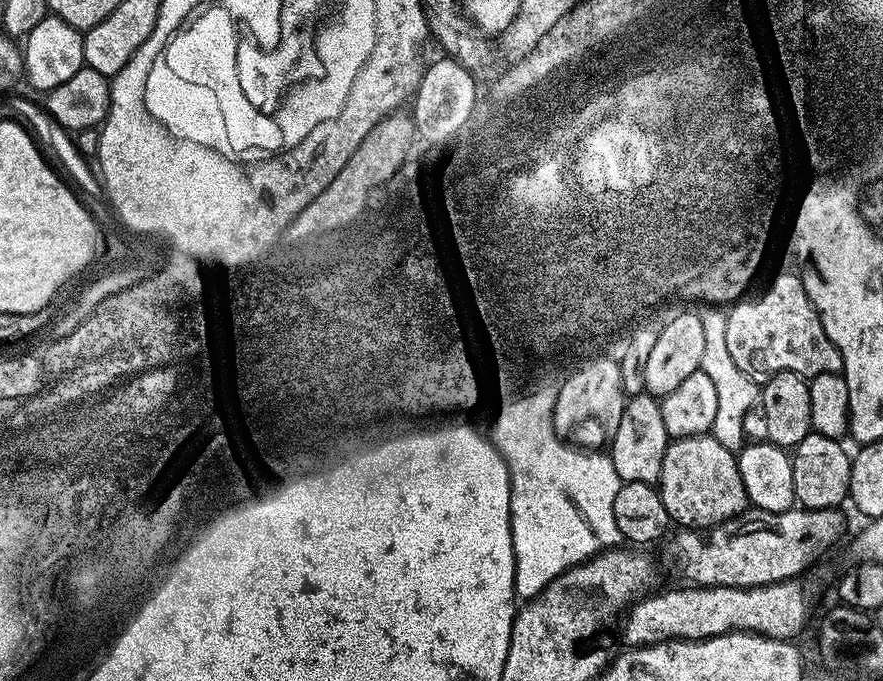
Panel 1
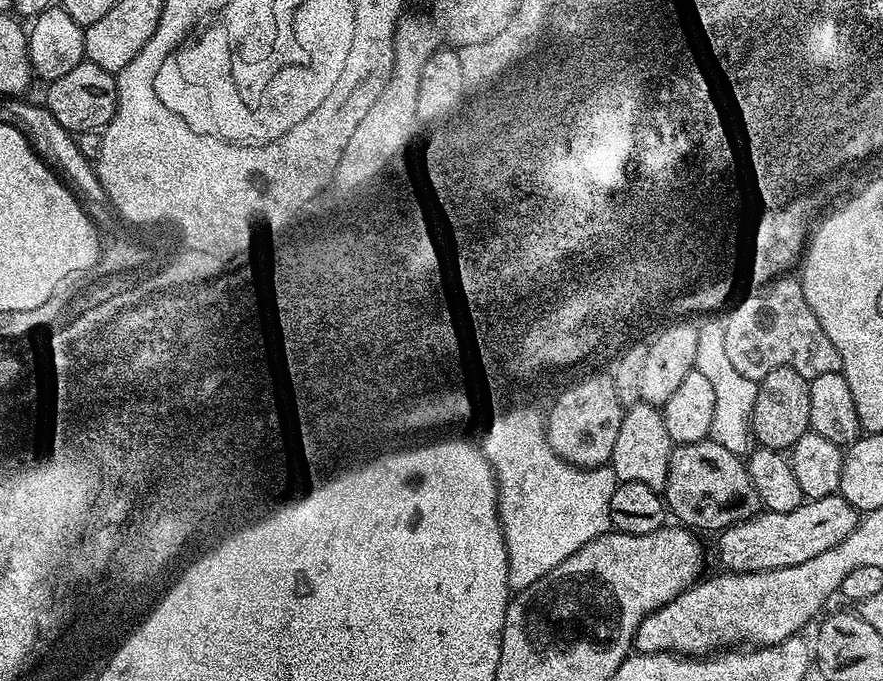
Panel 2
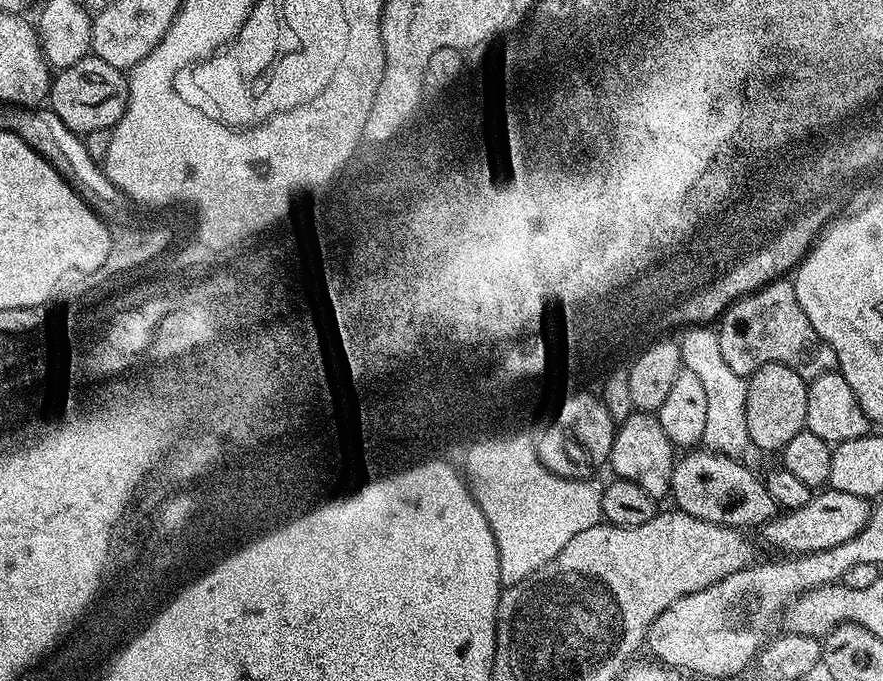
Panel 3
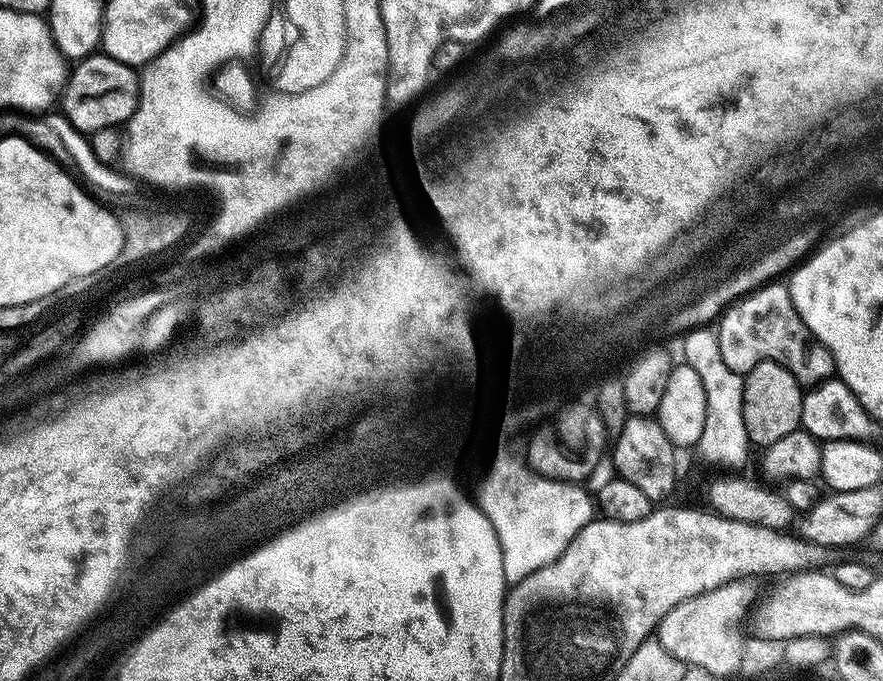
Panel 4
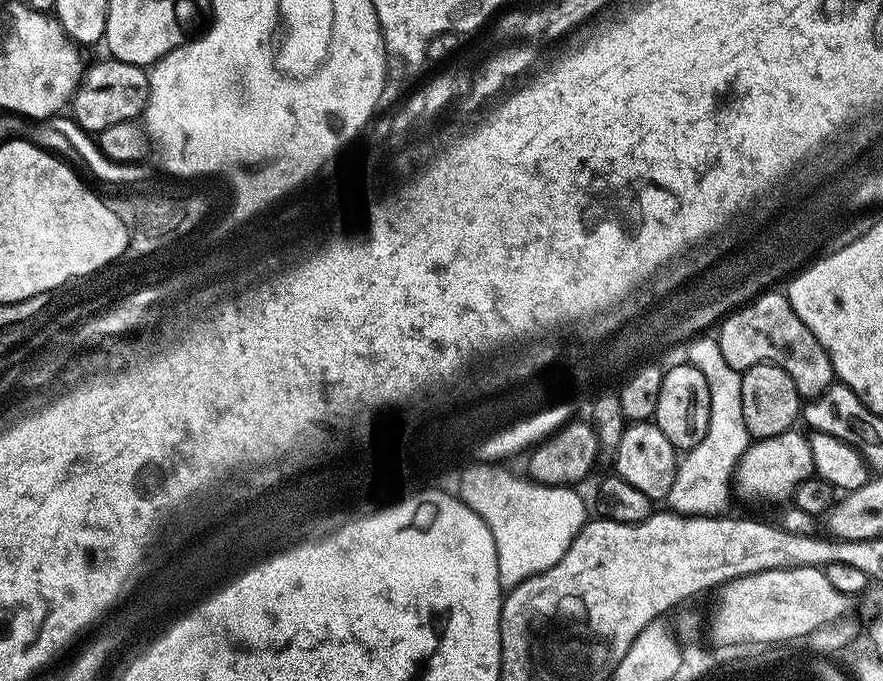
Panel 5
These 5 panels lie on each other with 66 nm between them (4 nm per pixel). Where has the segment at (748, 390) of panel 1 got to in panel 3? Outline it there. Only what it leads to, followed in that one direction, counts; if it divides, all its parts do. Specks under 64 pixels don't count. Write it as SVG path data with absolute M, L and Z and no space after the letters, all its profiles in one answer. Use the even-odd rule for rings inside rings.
M692 326L685 332L688 333L678 340L680 361L687 371L693 372L702 381L702 386L706 389L706 430L702 441L703 447L709 452L739 457L739 452L749 447L746 434L747 379L734 374L726 358L722 358L720 333L715 327Z

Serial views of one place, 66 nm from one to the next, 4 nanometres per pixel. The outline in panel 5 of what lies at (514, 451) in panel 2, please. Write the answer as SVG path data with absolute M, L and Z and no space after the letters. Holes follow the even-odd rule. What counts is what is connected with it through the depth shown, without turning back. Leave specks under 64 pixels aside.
M493 466L470 474L470 478L464 480L464 499L472 504L474 514L486 522L498 554L500 583L511 590L523 580L554 566L584 527L586 515L584 500L575 487L552 488L508 472L511 471L505 467Z

